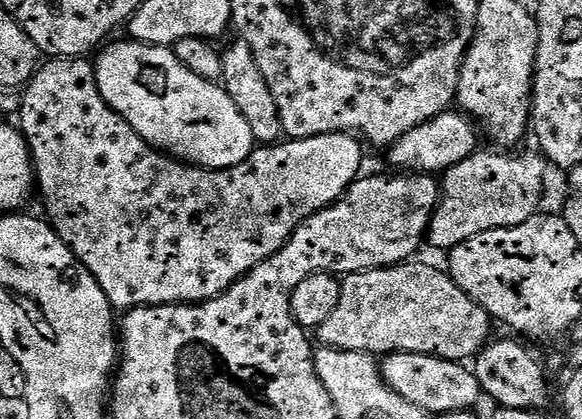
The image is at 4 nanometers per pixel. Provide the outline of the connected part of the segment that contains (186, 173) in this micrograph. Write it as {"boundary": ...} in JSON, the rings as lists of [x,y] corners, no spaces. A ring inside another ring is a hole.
{"boundary":[[[59,57],[39,64],[38,72],[30,80],[30,84],[25,86],[21,98],[20,118],[22,117],[22,121],[20,120],[20,128],[26,139],[26,144],[30,146],[30,156],[34,158],[36,189],[39,194],[42,192],[42,201],[46,204],[47,214],[45,213],[45,216],[48,218],[50,226],[60,235],[60,239],[64,239],[64,243],[78,257],[78,261],[84,263],[84,267],[88,267],[88,271],[94,276],[96,283],[100,283],[100,287],[106,298],[109,299],[111,306],[118,311],[138,309],[141,305],[197,305],[200,301],[218,297],[224,291],[228,291],[228,287],[236,284],[245,273],[252,271],[252,267],[256,267],[260,263],[264,263],[264,259],[276,255],[280,251],[280,247],[284,247],[284,243],[288,243],[288,239],[294,234],[296,227],[300,227],[300,223],[304,223],[304,219],[308,219],[316,211],[340,200],[350,190],[350,184],[358,180],[363,172],[363,142],[352,133],[329,133],[315,137],[286,139],[273,145],[262,145],[255,148],[254,152],[248,155],[248,159],[244,159],[244,163],[227,169],[202,169],[199,165],[179,161],[177,157],[171,157],[163,153],[162,150],[149,145],[108,104],[104,95],[100,93],[93,64],[86,59]]]}

